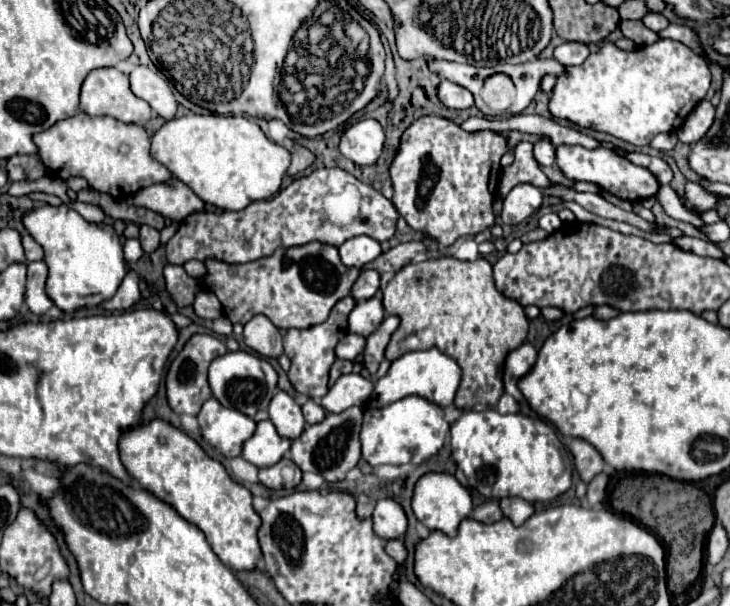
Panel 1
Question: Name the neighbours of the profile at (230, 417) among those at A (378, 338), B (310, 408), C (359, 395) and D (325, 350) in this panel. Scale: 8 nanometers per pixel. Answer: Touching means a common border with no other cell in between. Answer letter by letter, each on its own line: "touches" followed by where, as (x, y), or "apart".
A: apart
B: apart
C: apart
D: apart

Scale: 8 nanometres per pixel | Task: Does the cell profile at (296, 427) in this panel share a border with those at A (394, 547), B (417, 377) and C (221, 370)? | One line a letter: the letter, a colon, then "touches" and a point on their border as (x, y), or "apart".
A: apart
B: apart
C: touches (271, 399)

